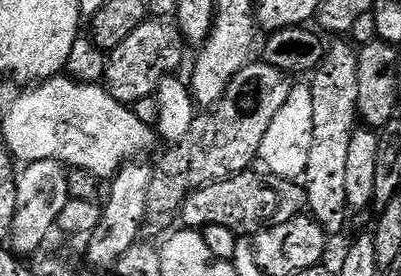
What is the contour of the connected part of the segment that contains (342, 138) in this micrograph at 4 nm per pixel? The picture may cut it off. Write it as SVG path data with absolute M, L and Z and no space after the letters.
M339 38L335 45L328 47L323 54L323 61L319 63L318 68L315 69L313 75L309 80L309 87L311 93L313 94L313 146L309 146L309 166L303 171L301 177L301 183L305 194L307 195L307 208L309 209L310 215L314 216L317 223L323 226L324 232L328 234L334 234L334 232L339 232L343 228L343 223L347 220L347 215L349 215L349 209L347 206L347 199L345 198L345 169L347 156L349 154L349 138L355 133L357 127L357 48L356 45L346 44L346 39Z

